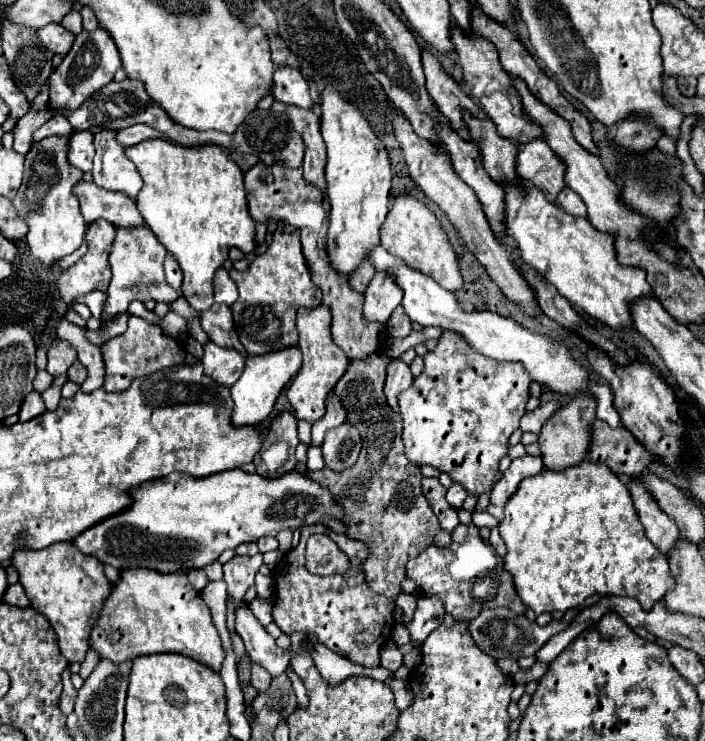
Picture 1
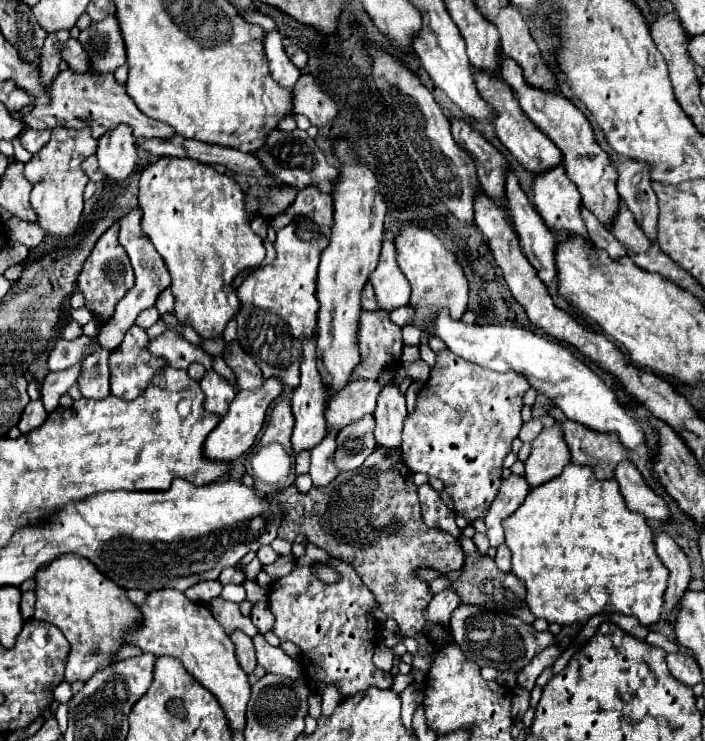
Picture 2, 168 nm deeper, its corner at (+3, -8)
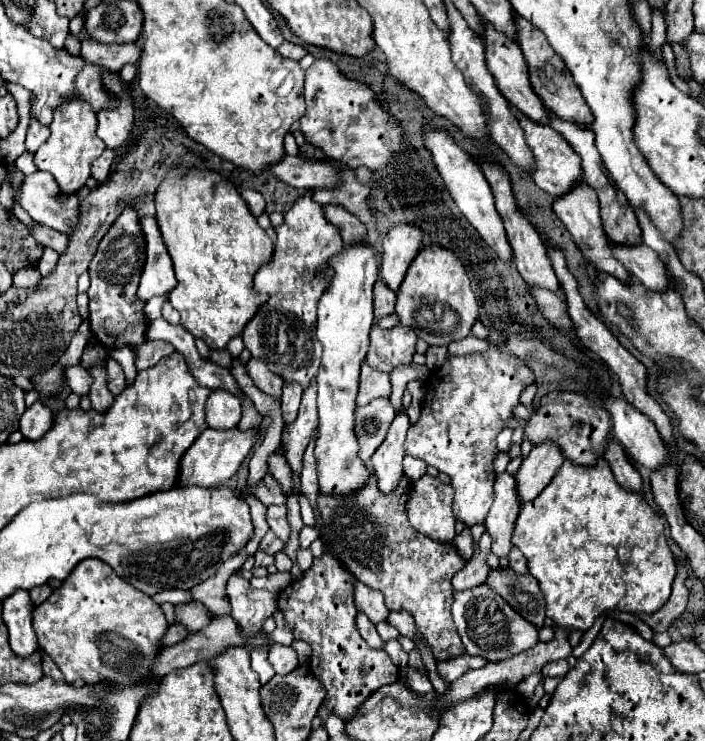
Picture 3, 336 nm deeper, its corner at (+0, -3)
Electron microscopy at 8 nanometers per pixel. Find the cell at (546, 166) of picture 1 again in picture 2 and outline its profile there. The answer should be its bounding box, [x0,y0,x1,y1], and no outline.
[534,165,588,241]

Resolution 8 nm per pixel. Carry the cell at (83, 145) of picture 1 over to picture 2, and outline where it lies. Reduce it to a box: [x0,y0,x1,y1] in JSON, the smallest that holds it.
[82,155,104,181]

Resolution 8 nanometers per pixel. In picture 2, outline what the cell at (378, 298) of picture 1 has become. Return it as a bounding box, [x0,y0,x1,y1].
[370,237,410,311]

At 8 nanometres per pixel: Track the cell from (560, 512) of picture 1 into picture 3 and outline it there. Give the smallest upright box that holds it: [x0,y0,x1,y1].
[411,458,677,720]

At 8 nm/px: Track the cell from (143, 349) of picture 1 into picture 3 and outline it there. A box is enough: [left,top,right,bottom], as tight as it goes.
[107,358,127,396]

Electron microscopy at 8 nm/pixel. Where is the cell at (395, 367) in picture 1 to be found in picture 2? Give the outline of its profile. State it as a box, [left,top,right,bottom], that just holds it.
[374,385,406,453]

